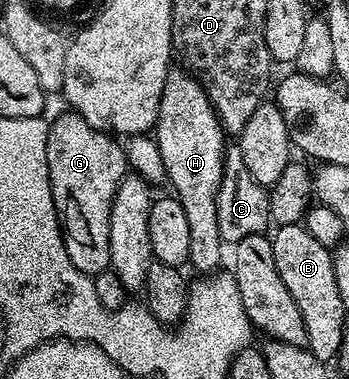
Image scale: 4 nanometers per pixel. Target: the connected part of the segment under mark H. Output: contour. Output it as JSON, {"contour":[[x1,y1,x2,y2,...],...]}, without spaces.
{"contour":[[170,70,163,85,155,140,162,154,167,183,173,186,172,194,183,205,183,213,187,213,187,225,191,229,188,266,194,267,197,273,213,273,220,268,217,266,221,263,223,248,216,197,224,177,227,132,222,129,219,117,199,80,188,70,180,70]]}

